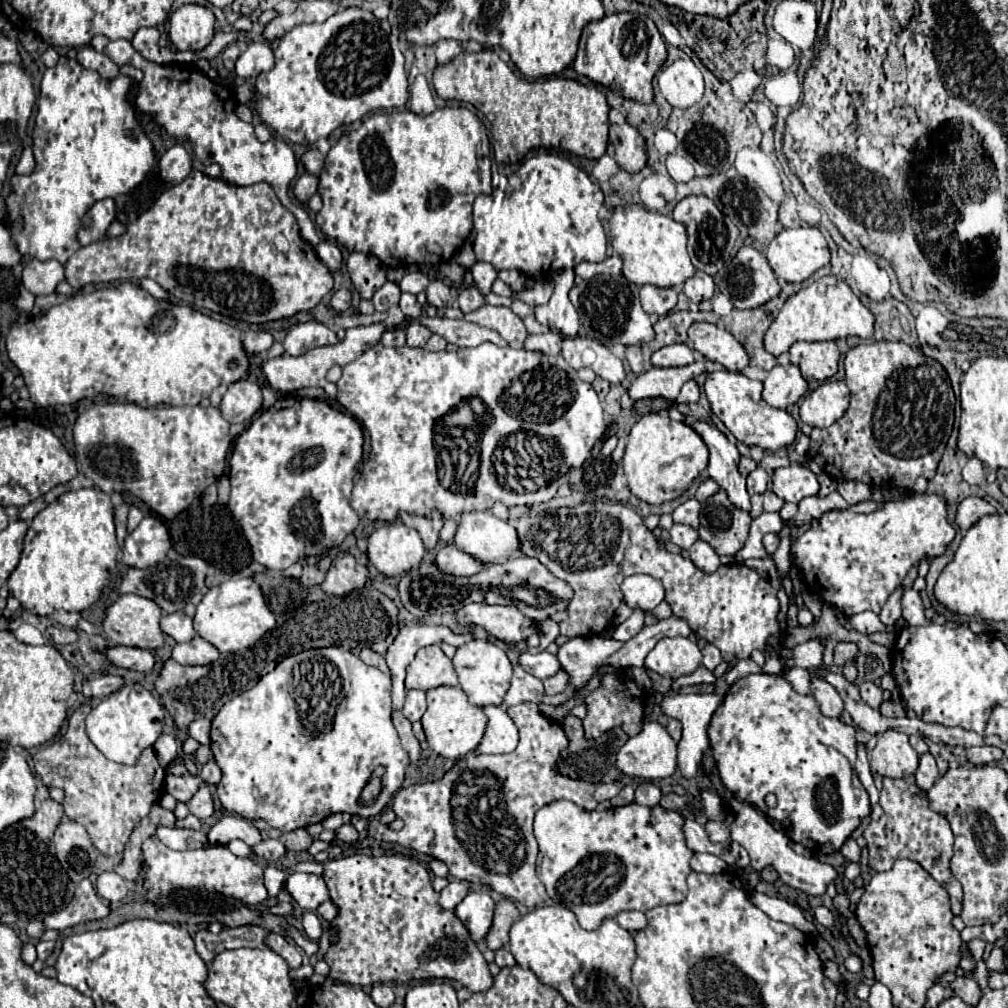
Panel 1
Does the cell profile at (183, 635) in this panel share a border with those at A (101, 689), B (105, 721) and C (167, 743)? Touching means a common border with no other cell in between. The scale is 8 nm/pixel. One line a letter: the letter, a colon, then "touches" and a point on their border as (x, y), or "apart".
A: apart
B: apart
C: apart

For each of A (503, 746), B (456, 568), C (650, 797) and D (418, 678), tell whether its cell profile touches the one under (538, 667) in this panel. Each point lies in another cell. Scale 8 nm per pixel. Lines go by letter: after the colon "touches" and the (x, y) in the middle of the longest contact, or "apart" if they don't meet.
A: apart
B: apart
C: apart
D: apart

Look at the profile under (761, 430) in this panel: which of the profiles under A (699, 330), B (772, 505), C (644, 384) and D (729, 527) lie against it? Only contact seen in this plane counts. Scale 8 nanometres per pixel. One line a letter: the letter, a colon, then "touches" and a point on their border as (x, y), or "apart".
A: touches (733, 371)
B: apart
C: touches (717, 370)
D: apart

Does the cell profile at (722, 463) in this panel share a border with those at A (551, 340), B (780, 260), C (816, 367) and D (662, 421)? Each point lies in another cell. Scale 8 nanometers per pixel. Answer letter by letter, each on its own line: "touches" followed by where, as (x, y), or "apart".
A: apart
B: apart
C: apart
D: touches (702, 440)

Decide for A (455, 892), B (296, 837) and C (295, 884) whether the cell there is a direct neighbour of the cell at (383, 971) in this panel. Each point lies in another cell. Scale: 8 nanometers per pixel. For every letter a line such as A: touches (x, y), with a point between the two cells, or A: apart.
A: touches (442, 906)
B: apart
C: touches (326, 886)

